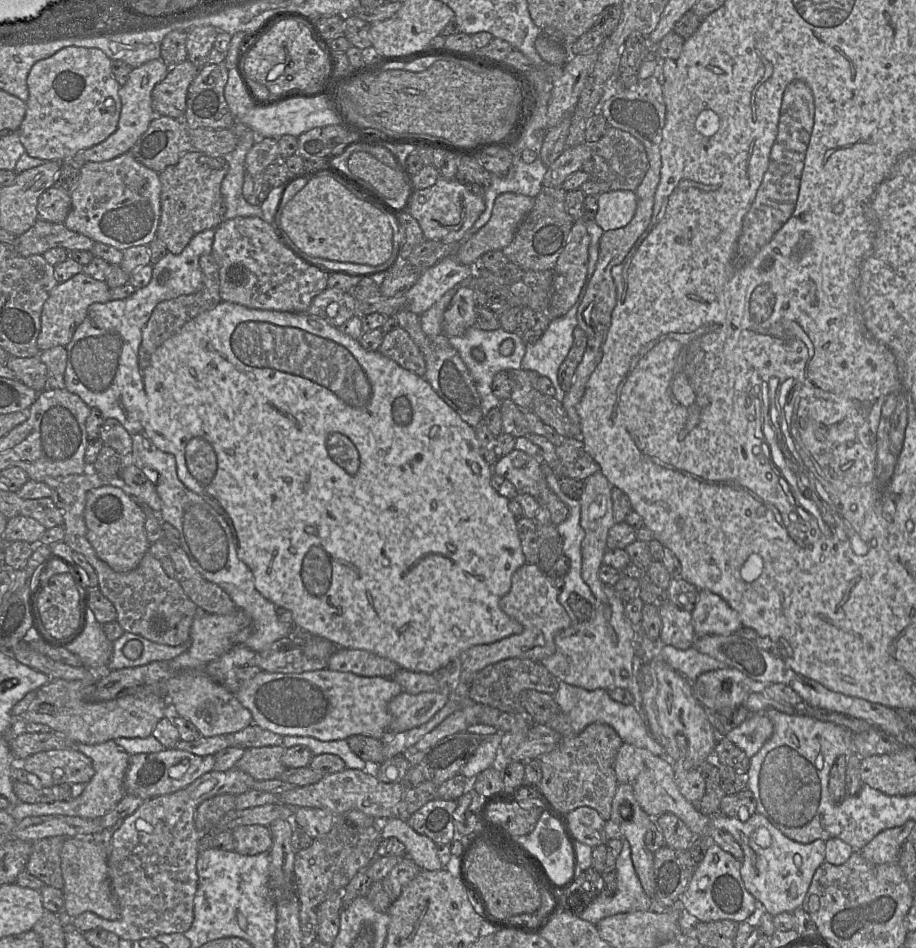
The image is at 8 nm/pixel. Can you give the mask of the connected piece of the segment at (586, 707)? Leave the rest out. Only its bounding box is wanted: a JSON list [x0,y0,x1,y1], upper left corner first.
[552,681,666,757]

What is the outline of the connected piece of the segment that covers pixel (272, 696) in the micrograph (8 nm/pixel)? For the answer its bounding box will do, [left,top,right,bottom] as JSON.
[234,668,401,741]

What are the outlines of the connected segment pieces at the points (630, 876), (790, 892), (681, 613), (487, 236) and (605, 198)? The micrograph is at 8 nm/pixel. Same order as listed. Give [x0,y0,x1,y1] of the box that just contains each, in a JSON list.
[[577,837,652,925],[711,812,825,915],[658,603,697,650],[454,192,535,267],[595,190,636,231]]

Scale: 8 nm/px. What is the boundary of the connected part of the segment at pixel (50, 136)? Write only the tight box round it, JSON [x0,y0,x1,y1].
[18,47,121,162]

